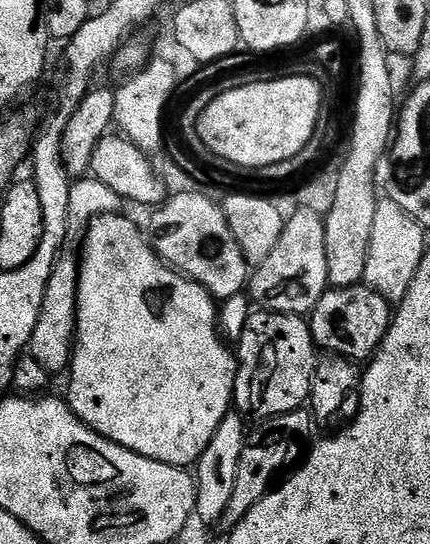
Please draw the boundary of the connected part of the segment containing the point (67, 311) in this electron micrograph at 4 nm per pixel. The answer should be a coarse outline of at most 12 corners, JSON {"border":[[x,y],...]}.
{"border":[[97,178],[70,188],[70,228],[34,324],[31,358],[72,360],[84,233],[121,198]]}

